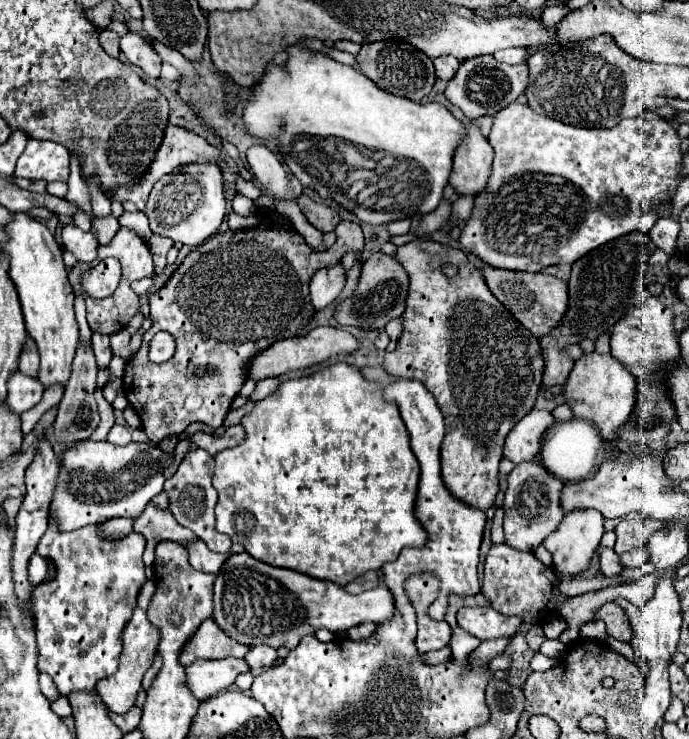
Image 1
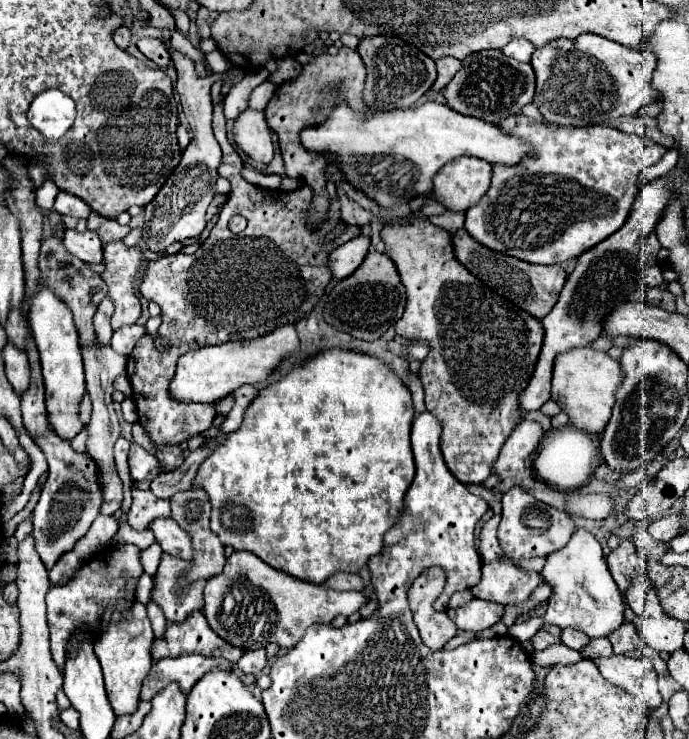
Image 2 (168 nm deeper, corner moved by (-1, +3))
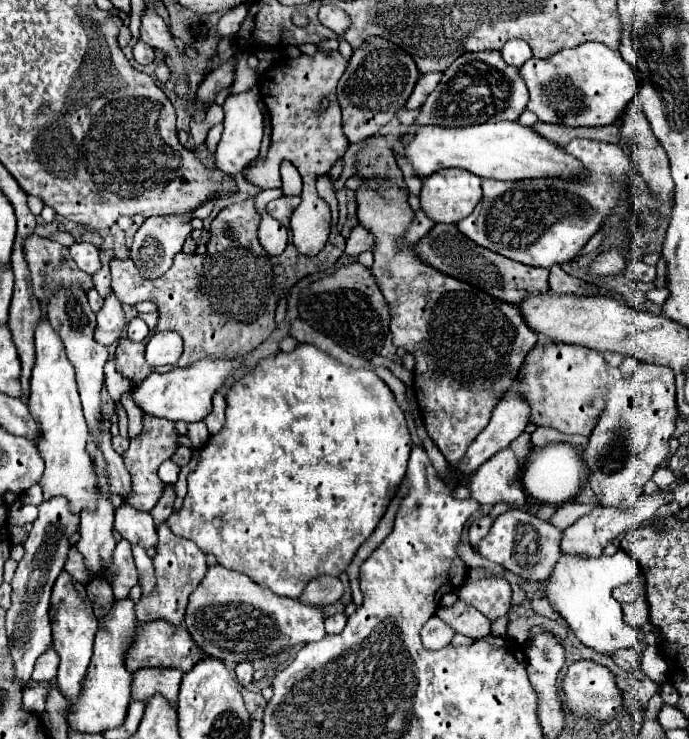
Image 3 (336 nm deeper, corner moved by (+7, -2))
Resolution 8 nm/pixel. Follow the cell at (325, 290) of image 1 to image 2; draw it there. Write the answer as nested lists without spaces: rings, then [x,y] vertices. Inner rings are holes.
[[[358,235],[358,237],[350,239],[348,243],[340,245],[338,249],[334,249],[330,253],[330,271],[332,271],[334,279],[340,281],[340,279],[352,275],[354,269],[358,269],[360,263],[364,261],[368,247],[370,247],[370,237]]]

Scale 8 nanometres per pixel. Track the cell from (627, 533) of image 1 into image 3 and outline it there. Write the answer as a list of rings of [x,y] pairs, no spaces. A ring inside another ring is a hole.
[[[634,580],[634,582],[628,582],[628,584],[612,590],[612,596],[614,596],[620,604],[628,604],[628,602],[636,600],[640,594],[644,594],[644,582],[642,582],[642,580]]]

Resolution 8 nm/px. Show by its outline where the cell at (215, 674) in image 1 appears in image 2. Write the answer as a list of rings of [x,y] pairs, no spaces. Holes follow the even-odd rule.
[[[184,655],[174,659],[160,659],[152,665],[148,677],[142,683],[140,699],[150,701],[158,691],[162,691],[168,683],[178,683],[182,693],[188,693],[194,683],[208,673],[212,667],[224,667],[230,669],[232,663],[226,659],[212,659],[212,657],[200,657],[200,655]]]

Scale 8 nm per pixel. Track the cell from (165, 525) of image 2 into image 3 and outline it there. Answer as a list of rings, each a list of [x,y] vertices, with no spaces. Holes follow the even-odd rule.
[[[122,504],[116,510],[116,530],[130,544],[138,544],[142,548],[158,548],[156,524],[148,512],[134,510],[130,504]]]

